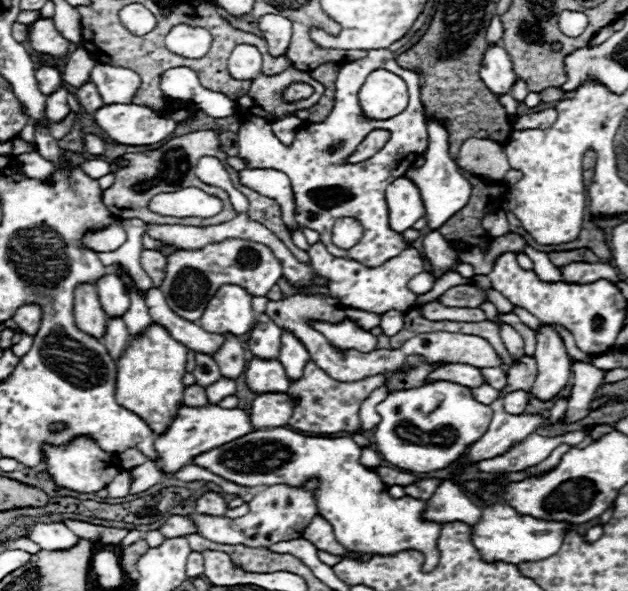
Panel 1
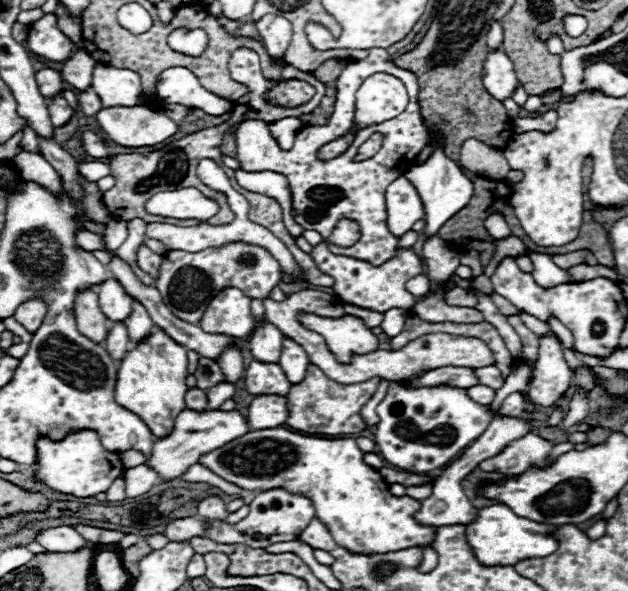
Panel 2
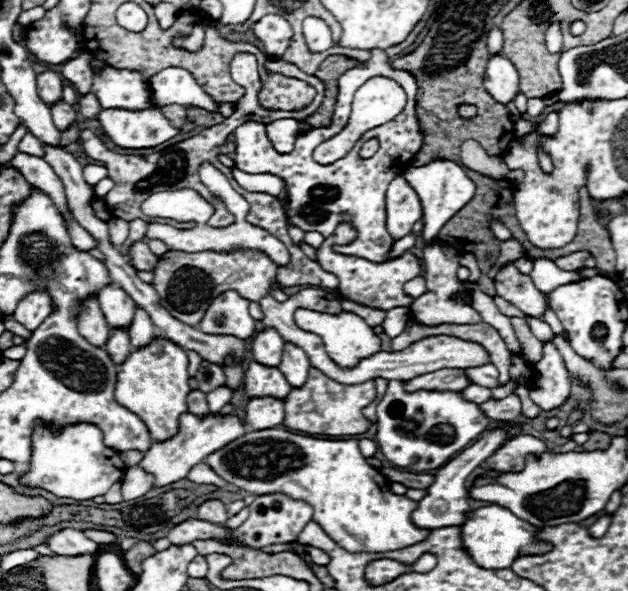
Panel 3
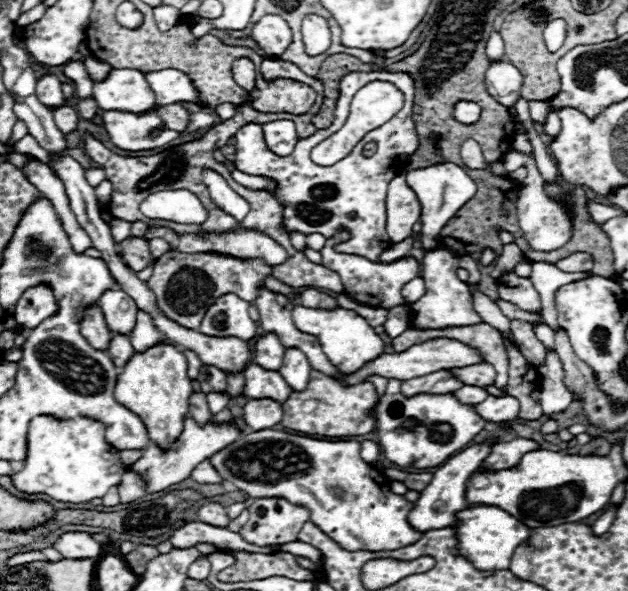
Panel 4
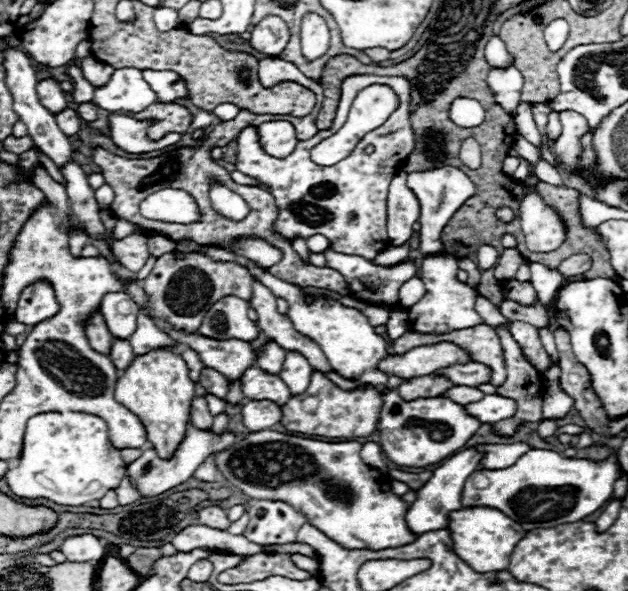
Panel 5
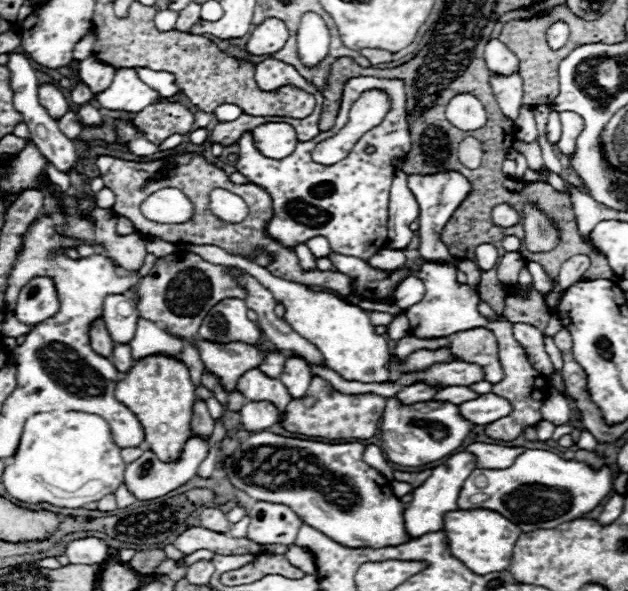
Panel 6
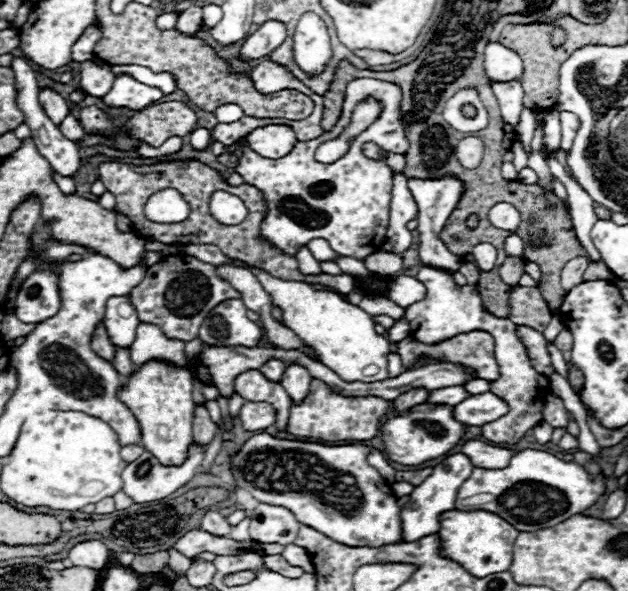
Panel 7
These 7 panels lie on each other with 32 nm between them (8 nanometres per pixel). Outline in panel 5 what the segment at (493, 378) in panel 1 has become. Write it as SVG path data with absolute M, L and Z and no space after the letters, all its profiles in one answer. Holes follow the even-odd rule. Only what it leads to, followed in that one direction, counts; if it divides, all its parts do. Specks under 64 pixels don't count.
M458 364L458 366L448 366L448 368L440 368L436 370L444 376L448 376L454 384L468 384L468 386L480 386L490 382L490 370L486 364Z

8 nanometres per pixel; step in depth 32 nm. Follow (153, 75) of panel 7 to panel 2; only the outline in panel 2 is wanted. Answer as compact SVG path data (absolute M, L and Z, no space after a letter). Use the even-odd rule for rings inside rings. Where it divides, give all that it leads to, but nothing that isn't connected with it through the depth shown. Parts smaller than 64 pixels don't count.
M182 66L168 68L158 76L158 96L162 104L184 104L188 108L200 108L210 116L232 114L234 102L204 90L198 78Z

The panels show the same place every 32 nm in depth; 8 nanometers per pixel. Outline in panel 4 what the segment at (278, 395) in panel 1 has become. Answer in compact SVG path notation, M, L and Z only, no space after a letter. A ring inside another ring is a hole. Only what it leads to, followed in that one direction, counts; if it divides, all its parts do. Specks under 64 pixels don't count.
M272 398L250 400L244 406L244 422L246 422L248 430L252 430L252 432L274 428L276 424L282 422L282 416L284 416L282 404Z

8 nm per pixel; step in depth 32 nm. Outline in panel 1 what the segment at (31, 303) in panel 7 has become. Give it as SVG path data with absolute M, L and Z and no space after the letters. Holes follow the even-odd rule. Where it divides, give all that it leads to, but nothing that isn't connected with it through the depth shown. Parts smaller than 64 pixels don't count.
M22 306L16 314L14 314L14 322L18 324L18 328L22 332L26 332L28 336L34 336L38 332L38 326L40 326L40 318L42 318L42 312L38 306Z

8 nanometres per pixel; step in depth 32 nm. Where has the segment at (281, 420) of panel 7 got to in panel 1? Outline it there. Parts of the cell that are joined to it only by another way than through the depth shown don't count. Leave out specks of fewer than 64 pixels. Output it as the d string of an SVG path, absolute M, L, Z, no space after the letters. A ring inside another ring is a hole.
M252 358L246 368L246 384L252 392L288 392L290 380L280 360Z

